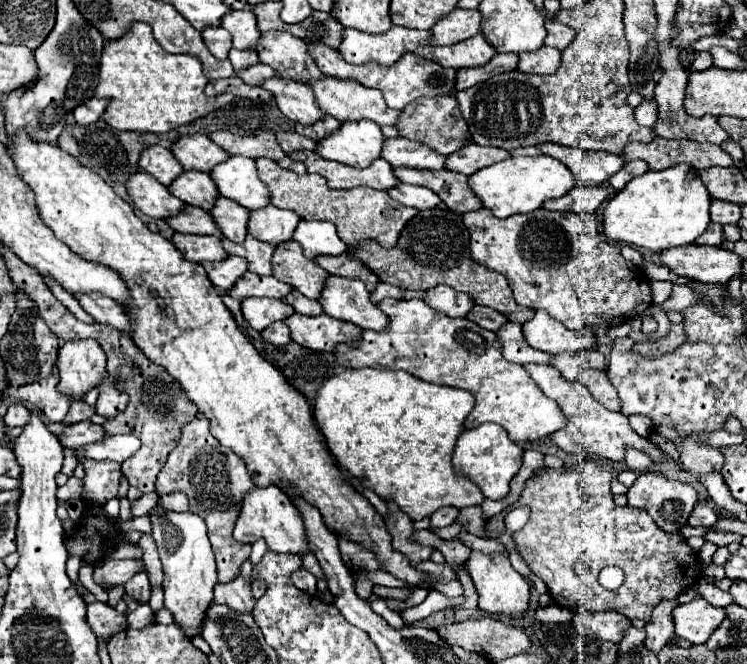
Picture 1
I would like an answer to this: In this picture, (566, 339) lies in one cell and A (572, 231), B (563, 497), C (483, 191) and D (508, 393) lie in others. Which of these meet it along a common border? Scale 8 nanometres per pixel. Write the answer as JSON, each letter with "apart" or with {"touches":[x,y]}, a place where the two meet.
{"A":{"touches":[562,324]},"B":"apart","C":"apart","D":"apart"}

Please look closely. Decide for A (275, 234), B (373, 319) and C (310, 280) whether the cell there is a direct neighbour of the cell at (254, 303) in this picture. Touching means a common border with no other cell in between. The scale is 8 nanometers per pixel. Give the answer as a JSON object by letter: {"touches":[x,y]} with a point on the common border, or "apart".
{"A":"apart","B":"apart","C":"apart"}

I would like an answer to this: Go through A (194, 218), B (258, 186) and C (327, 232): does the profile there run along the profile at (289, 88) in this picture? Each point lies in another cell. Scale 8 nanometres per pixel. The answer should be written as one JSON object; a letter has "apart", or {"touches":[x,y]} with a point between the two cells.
{"A":"apart","B":"apart","C":"apart"}

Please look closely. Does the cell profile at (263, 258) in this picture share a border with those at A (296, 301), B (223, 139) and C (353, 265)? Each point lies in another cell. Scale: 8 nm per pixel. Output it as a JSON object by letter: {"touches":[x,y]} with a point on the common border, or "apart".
{"A":"apart","B":"apart","C":"apart"}

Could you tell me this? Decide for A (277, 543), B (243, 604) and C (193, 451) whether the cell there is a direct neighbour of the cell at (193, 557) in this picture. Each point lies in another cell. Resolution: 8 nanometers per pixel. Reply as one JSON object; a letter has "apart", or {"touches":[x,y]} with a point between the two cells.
{"A":"apart","B":{"touches":[212,591]},"C":{"touches":[209,541]}}

